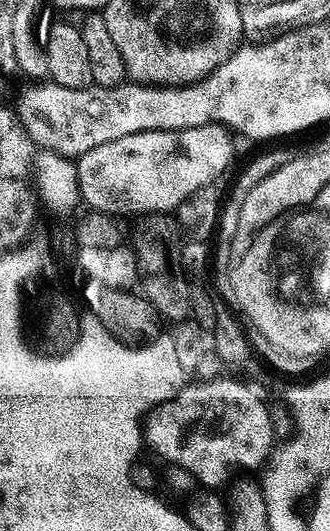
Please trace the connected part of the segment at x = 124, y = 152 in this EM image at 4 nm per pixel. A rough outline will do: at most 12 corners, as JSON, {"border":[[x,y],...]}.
{"border":[[210,124],[142,131],[76,161],[83,204],[171,214],[232,161]]}

